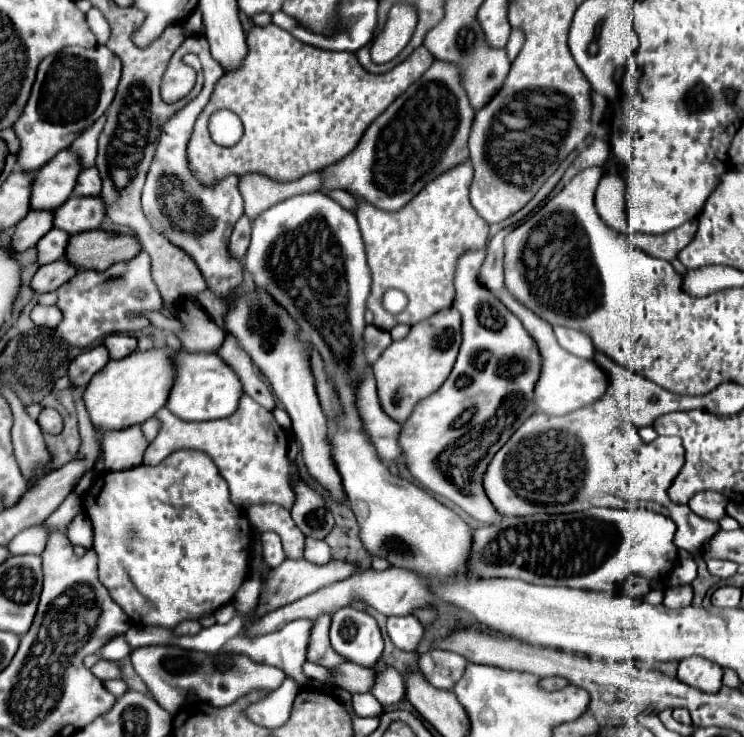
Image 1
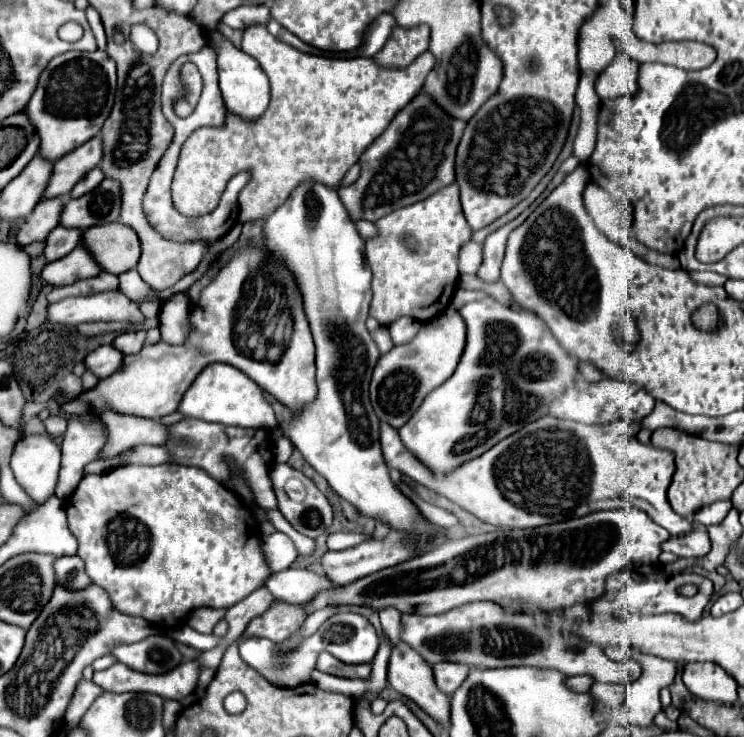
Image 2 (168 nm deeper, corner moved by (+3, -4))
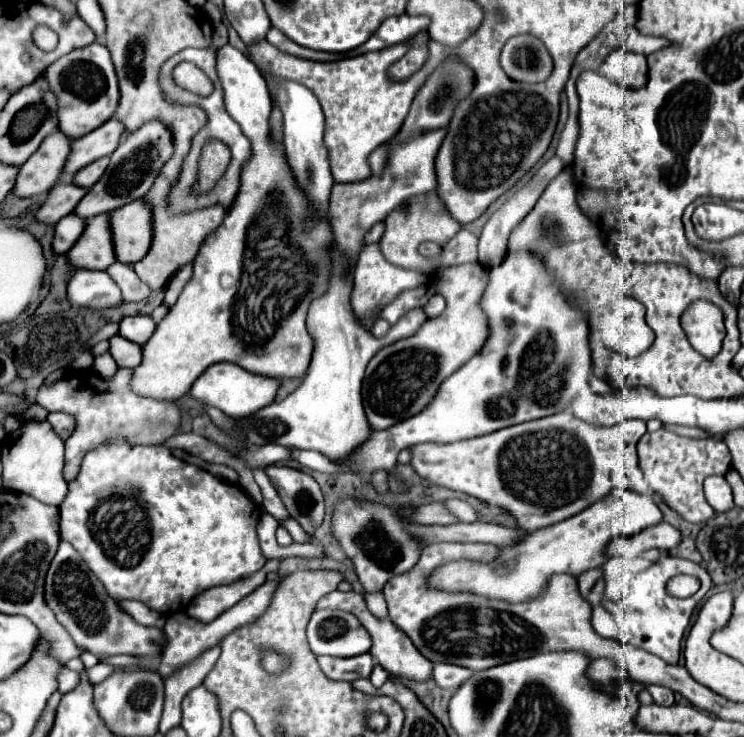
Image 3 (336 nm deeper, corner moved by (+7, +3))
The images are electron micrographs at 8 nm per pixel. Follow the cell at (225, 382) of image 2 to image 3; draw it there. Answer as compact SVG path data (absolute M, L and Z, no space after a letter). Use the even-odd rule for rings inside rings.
M213 363L197 377L189 395L201 405L217 407L219 411L223 411L229 417L243 419L243 417L249 417L249 415L257 413L259 409L267 407L269 403L273 403L277 387L279 387L279 381L273 381L273 379L261 377L261 375L253 375L235 363Z

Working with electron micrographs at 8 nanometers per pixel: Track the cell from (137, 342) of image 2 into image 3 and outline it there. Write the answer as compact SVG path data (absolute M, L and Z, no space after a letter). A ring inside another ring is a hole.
M125 317L125 321L119 325L119 335L127 341L143 345L153 335L153 329L155 321L151 317Z

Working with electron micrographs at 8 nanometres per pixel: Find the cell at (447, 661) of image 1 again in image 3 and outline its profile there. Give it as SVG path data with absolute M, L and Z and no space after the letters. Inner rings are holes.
M437 663L433 669L433 679L441 689L449 689L455 691L459 689L461 683L465 683L469 677L473 675L471 669L459 667L459 665L451 665L451 663Z

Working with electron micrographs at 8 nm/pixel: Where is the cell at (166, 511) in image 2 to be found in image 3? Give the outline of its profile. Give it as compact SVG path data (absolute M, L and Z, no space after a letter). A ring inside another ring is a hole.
M109 443L109 445L101 445L101 449L89 451L81 463L81 471L79 471L77 479L69 483L69 491L63 499L63 503L59 505L59 517L61 517L61 521L59 521L61 539L69 541L77 549L77 553L85 559L91 573L105 585L107 593L113 599L135 599L135 601L141 601L141 603L149 605L149 609L155 609L163 615L183 611L189 605L189 601L195 597L197 591L205 591L205 589L211 589L217 585L235 583L239 579L245 579L245 577L257 573L267 563L267 559L259 547L257 533L255 533L255 525L261 517L261 507L257 503L253 503L253 499L249 499L245 495L245 491L241 487L237 487L235 483L225 483L225 481L213 477L211 473L173 457L171 451L167 447L161 447L161 445Z

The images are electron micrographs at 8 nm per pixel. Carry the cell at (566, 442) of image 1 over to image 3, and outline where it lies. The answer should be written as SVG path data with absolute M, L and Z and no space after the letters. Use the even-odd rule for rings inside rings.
M561 411L551 417L541 417L529 423L513 425L509 429L499 429L497 433L489 433L473 441L457 441L457 445L413 445L409 447L411 467L417 475L439 487L461 491L487 505L505 509L509 515L515 517L519 529L531 533L585 509L587 505L579 505L579 497L591 505L593 501L605 497L611 489L617 487L625 487L635 493L647 493L649 485L639 467L639 457L635 449L637 441L645 431L645 421L641 419L625 419L613 427L595 427L577 419L569 411Z

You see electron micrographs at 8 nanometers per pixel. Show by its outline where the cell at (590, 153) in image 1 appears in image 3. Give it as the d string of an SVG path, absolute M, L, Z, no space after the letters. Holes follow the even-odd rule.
M557 155L551 157L551 159L535 173L535 177L533 177L523 189L519 189L503 207L499 207L499 209L491 215L491 219L485 223L483 233L481 233L481 237L479 237L479 263L481 263L483 267L491 269L491 267L501 265L501 261L503 261L505 255L507 255L507 237L509 237L511 229L533 209L533 205L537 203L537 199L541 197L541 193L545 191L545 187L549 185L549 181L551 181L561 169L563 169L563 161L561 161Z

